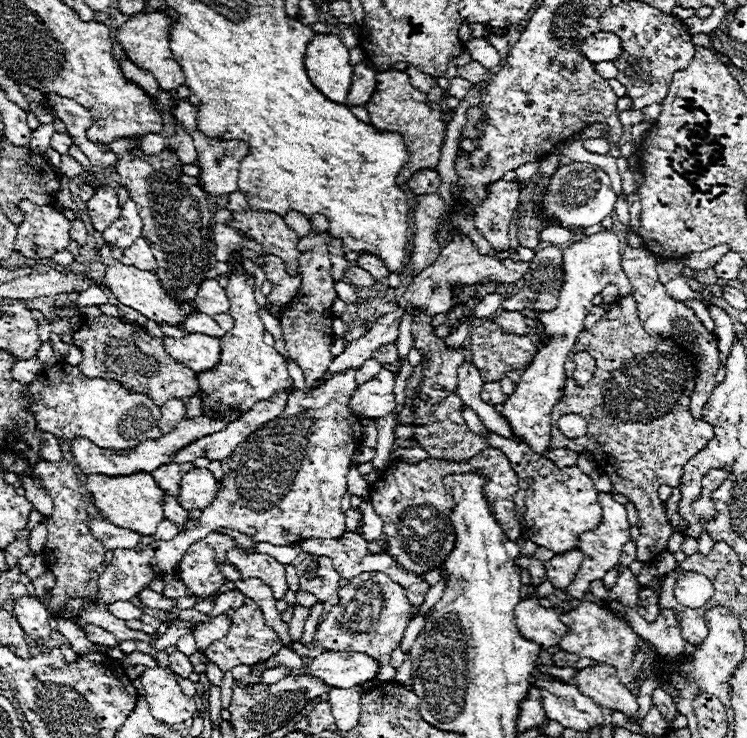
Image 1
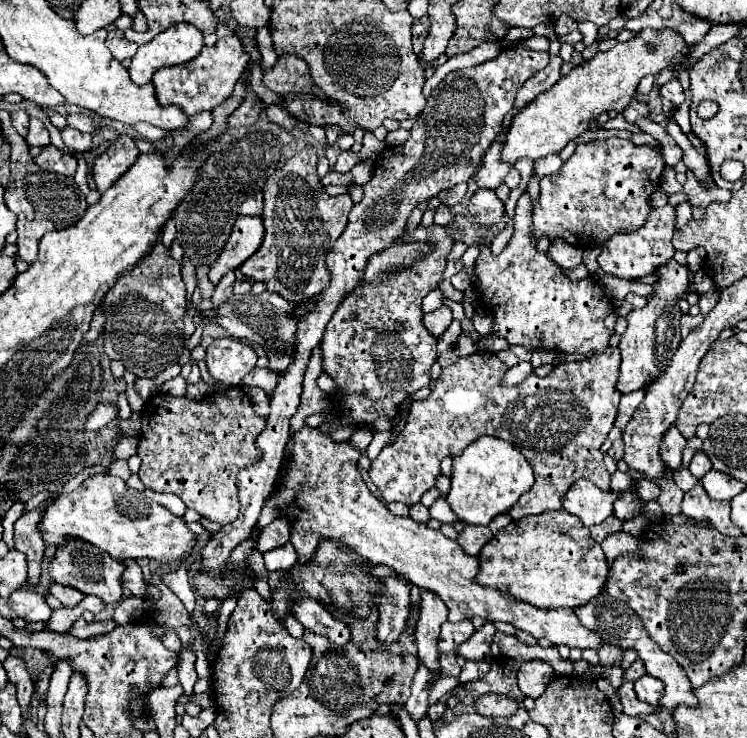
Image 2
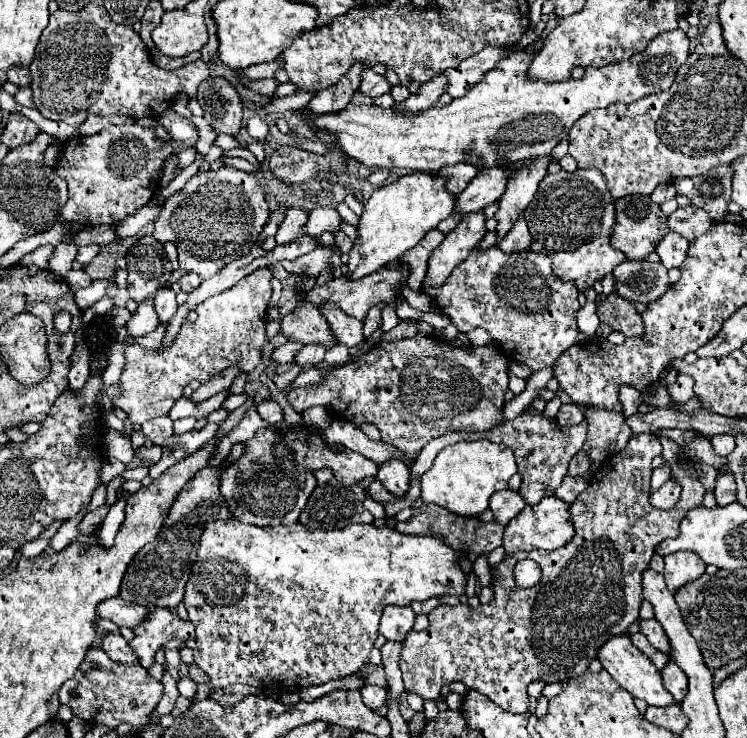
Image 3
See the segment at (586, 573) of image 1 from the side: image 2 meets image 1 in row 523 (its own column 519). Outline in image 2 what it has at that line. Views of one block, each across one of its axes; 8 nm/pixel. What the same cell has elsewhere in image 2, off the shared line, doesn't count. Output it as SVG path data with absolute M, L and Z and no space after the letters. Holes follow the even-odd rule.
M304 426L294 438L294 452L290 456L290 468L286 476L276 480L274 492L268 496L268 502L260 514L258 526L266 526L278 516L292 520L290 542L298 552L298 560L306 560L316 544L322 538L340 540L346 548L358 552L370 562L380 562L394 568L398 574L406 576L418 588L438 594L450 614L450 622L470 620L474 616L484 618L486 622L502 620L520 628L534 638L546 638L552 644L566 644L570 648L598 650L604 640L580 624L574 610L544 610L530 606L522 600L516 600L500 590L486 588L474 582L478 572L478 558L464 554L456 540L446 538L440 530L432 530L426 524L418 524L408 516L396 516L388 506L376 498L358 472L360 452L350 446L350 442L336 444L328 434L322 434L318 428Z

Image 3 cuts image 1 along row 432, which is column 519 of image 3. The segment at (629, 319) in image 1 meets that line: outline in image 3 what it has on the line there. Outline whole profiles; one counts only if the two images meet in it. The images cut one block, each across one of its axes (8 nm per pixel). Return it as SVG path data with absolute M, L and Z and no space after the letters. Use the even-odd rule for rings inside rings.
M632 434L628 446L612 456L608 456L600 470L590 478L588 488L570 504L570 514L574 520L576 536L564 544L560 550L530 550L516 552L512 558L502 560L492 568L498 576L494 578L494 602L480 604L476 608L468 604L448 606L440 604L428 614L428 628L420 632L410 632L402 642L400 670L404 680L404 692L414 692L424 700L436 700L440 696L444 682L464 682L468 688L480 690L494 704L512 712L524 714L528 710L526 686L532 680L546 682L566 682L588 670L592 658L596 658L598 648L612 636L626 634L628 626L638 620L638 610L642 598L642 578L644 566L650 564L654 548L666 540L680 534L680 522L690 508L702 504L706 488L700 484L694 464L690 460L680 460L670 468L670 478L682 482L680 502L668 512L656 510L648 502L652 458L662 452L658 438L652 434ZM520 560L534 560L542 568L542 578L532 588L520 588L514 580L514 566Z

